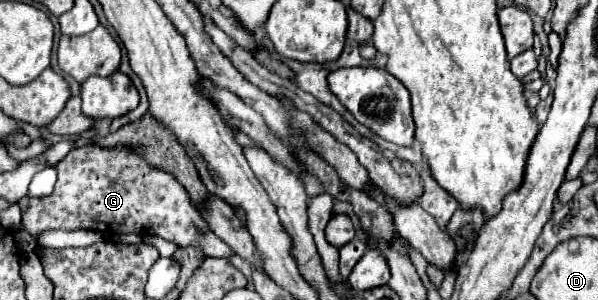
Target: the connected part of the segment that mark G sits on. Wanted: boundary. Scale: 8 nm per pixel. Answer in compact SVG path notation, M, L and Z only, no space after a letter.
M82 146L76 150L70 150L64 160L56 164L58 170L58 182L54 186L54 192L44 198L30 198L30 208L22 216L22 226L36 238L40 232L46 230L96 230L104 238L112 238L116 234L140 234L140 236L160 236L164 240L170 240L178 246L194 246L200 248L206 256L216 258L230 258L234 256L234 250L220 240L208 224L202 220L200 212L192 206L192 200L184 186L176 182L176 178L170 172L158 170L150 164L146 164L138 154L118 148L98 148L98 146Z

